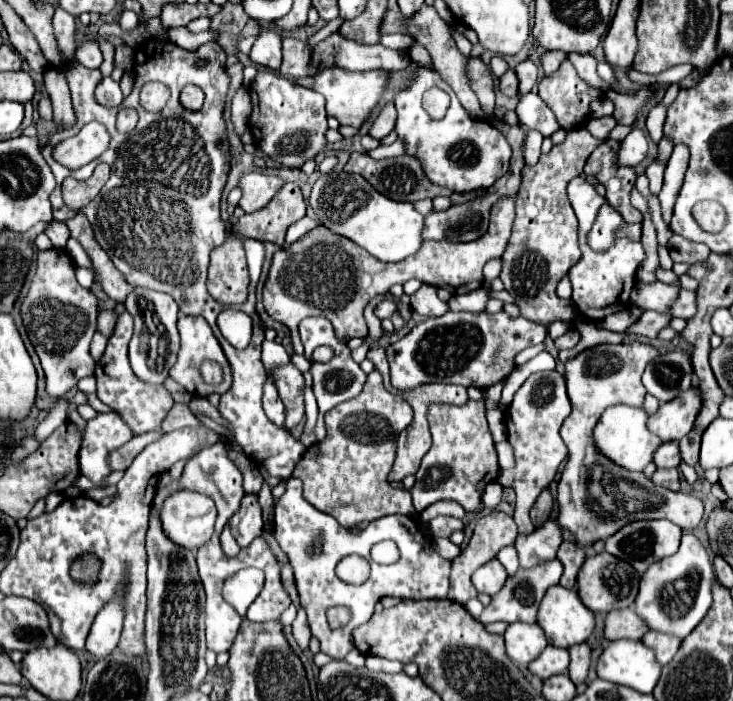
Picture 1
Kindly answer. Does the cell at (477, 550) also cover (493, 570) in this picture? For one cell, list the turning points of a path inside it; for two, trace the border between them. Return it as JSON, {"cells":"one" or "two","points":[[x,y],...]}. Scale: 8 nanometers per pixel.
{"cells":"two","points":[[479,592],[471,580],[474,571],[480,565],[484,565],[484,563],[496,558]]}

